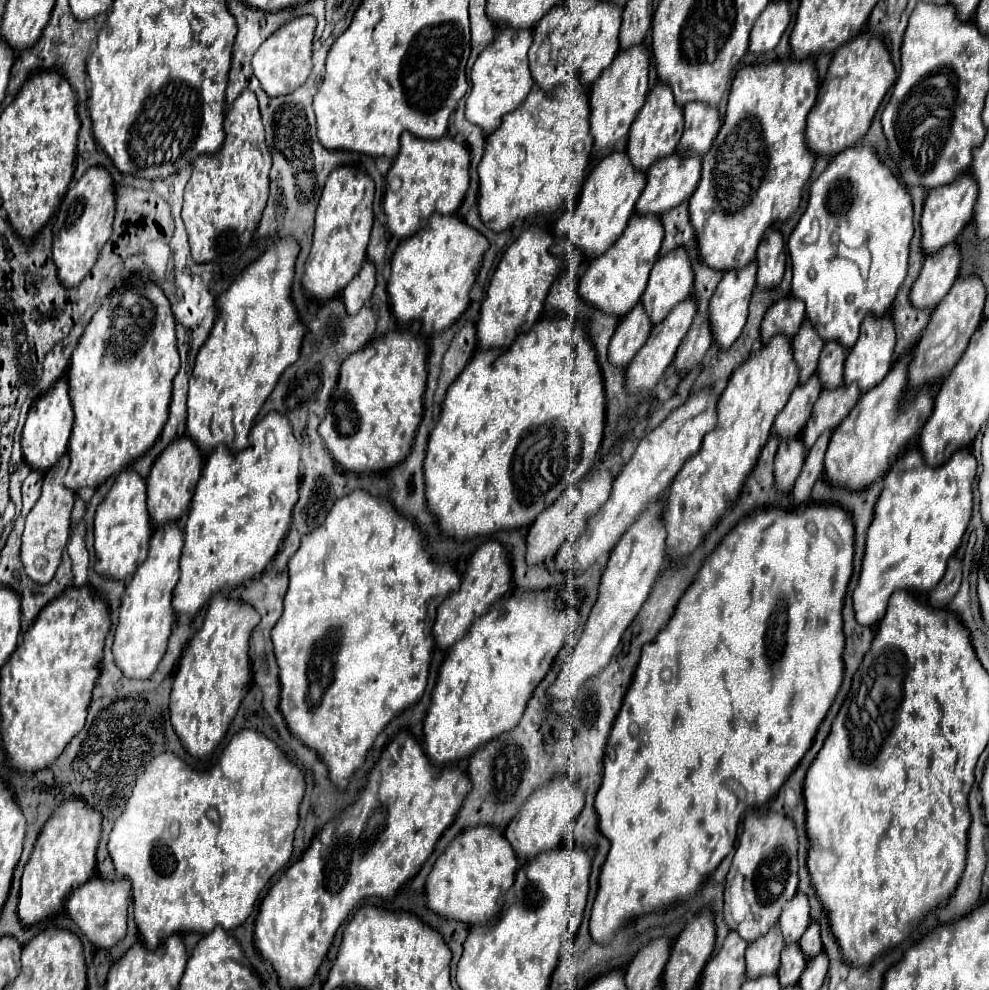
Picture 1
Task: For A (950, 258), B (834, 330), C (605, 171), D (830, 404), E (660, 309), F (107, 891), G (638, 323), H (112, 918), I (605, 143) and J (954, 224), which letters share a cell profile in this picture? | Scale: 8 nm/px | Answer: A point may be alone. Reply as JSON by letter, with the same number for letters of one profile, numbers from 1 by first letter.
{"A":1,"B":2,"C":3,"D":4,"E":5,"F":6,"G":7,"H":6,"I":8,"J":9}

